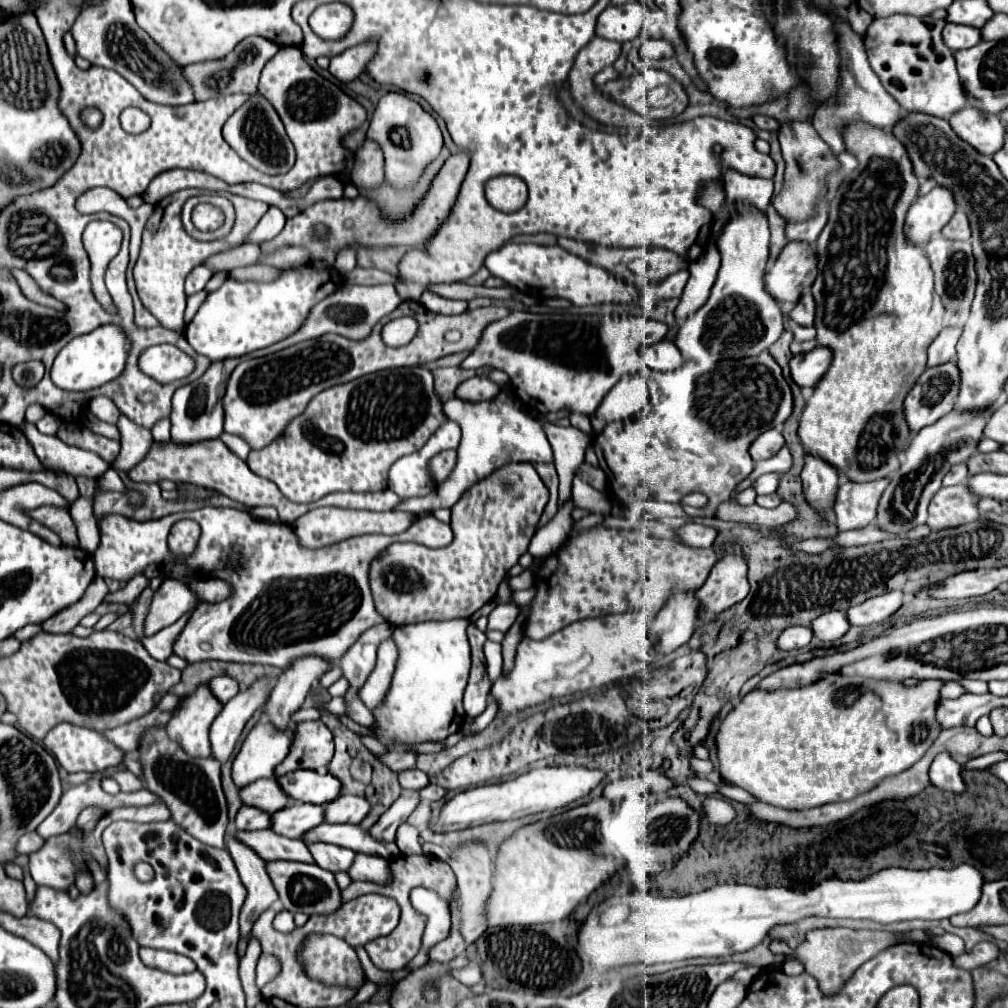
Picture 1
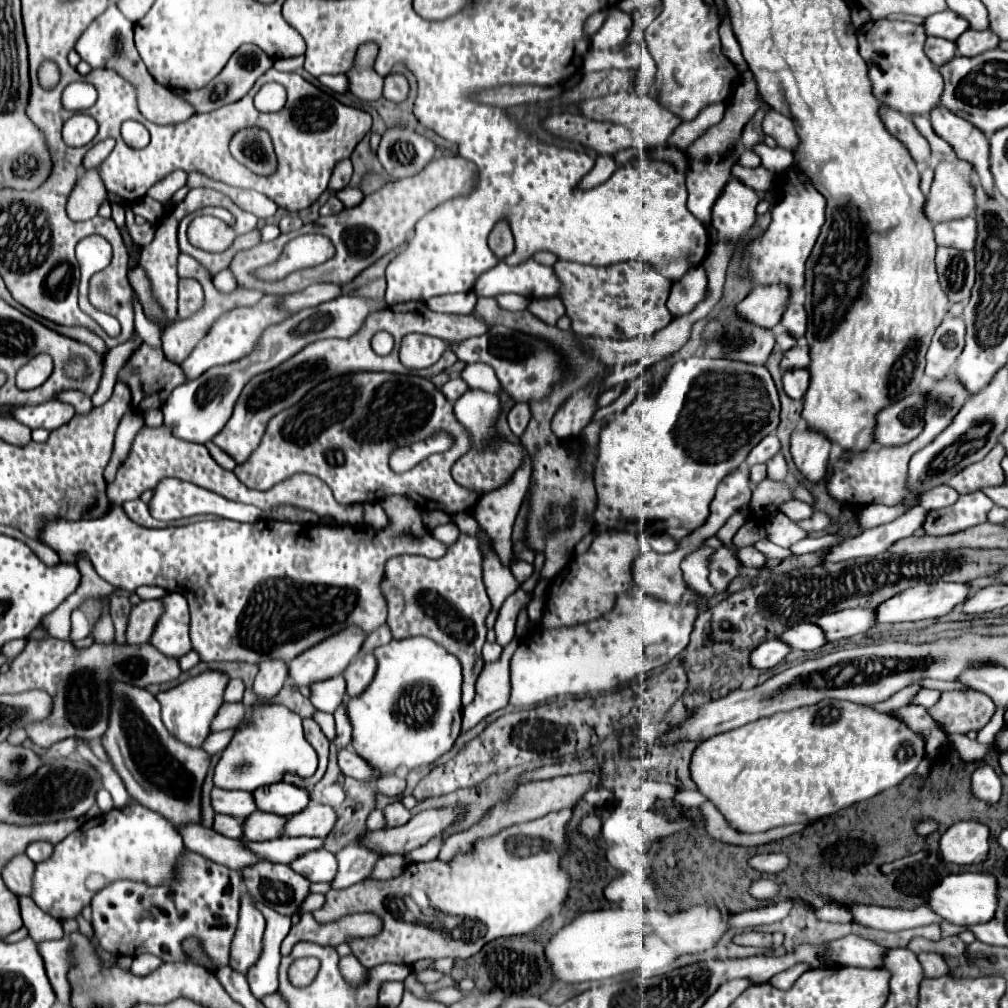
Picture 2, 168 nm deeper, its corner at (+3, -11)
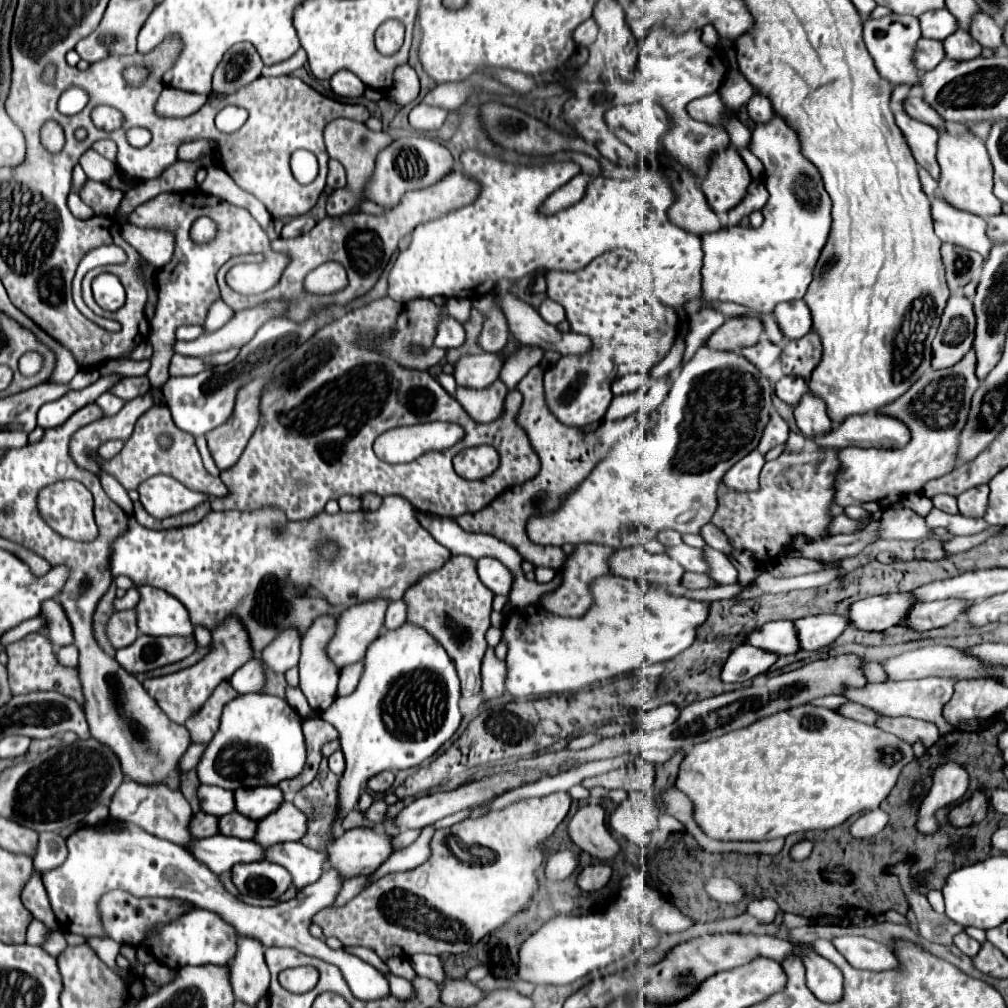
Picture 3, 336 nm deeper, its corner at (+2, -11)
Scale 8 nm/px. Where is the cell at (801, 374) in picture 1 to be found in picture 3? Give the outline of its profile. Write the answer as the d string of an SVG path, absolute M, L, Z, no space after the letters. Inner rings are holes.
M787 375L783 379L779 379L775 383L775 393L781 401L789 403L789 405L797 405L801 395L807 391L807 385L801 377L795 377L795 375Z

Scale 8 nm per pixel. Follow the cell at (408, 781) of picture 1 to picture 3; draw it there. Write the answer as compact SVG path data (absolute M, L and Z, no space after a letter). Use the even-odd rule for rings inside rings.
M383 771L379 775L375 775L367 785L369 789L373 789L375 793L387 793L391 787L393 787L393 781L395 781L395 775L391 771Z

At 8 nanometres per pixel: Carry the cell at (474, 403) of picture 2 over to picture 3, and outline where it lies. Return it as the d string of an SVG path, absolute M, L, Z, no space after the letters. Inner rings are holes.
M493 353L467 355L455 365L455 381L459 387L467 389L487 389L493 385L501 371L501 359Z

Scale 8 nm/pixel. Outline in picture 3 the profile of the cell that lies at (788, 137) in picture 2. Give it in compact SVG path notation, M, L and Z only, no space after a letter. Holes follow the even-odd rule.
M755 93L751 97L751 101L747 103L747 111L749 111L749 115L751 115L751 119L755 123L769 123L775 117L769 99L763 97L763 95L759 95L759 93Z

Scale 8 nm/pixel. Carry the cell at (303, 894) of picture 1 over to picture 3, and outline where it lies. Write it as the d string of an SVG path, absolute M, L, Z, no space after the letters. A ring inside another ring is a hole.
M271 861L235 865L231 869L231 879L241 895L269 899L279 899L293 883L289 871Z

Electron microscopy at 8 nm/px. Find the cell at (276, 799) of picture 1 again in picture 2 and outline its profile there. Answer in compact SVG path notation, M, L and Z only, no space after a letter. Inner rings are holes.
M212 787L210 797L212 797L212 809L216 813L224 813L224 815L244 819L252 811L256 811L252 793L246 793L246 791L226 791L226 789Z

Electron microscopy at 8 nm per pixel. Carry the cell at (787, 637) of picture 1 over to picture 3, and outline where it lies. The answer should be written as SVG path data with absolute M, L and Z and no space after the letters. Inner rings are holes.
M745 643L729 655L729 659L723 667L723 681L725 683L749 681L755 675L767 673L771 669L771 665L777 661L777 657L779 655L775 655L771 651L765 651L765 649Z

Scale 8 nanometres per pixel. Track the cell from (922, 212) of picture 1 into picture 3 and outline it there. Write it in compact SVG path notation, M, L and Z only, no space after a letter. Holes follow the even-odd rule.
M943 131L937 147L937 161L941 165L941 177L937 181L937 195L951 207L975 213L979 217L999 215L1001 203L993 195L993 169L987 157L985 143L975 139L967 131Z

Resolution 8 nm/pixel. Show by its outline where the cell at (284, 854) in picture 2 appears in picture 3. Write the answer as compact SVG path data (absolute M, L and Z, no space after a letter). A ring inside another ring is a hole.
M215 835L207 839L197 839L189 847L199 861L203 861L213 873L229 871L237 863L253 863L265 859L265 847L255 841L245 841L239 837Z

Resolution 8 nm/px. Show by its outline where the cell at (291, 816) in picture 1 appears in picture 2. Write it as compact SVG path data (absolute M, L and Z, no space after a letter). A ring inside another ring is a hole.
M250 813L250 817L246 817L242 821L242 833L248 841L268 841L268 839L276 839L282 833L286 819L284 817L274 817L272 813Z

